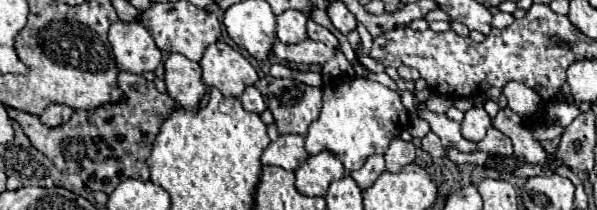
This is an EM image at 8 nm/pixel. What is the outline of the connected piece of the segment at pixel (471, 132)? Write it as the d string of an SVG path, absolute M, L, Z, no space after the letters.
M471 107L465 113L465 119L461 123L461 133L469 141L481 141L487 135L487 129L491 127L491 117L483 107Z

